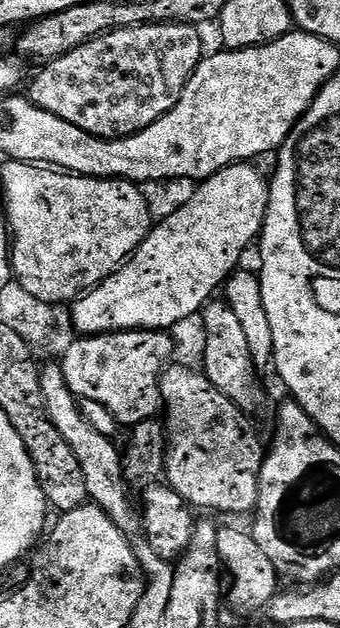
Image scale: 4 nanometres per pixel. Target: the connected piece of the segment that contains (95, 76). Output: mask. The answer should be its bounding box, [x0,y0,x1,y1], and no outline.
[28,21,202,137]

